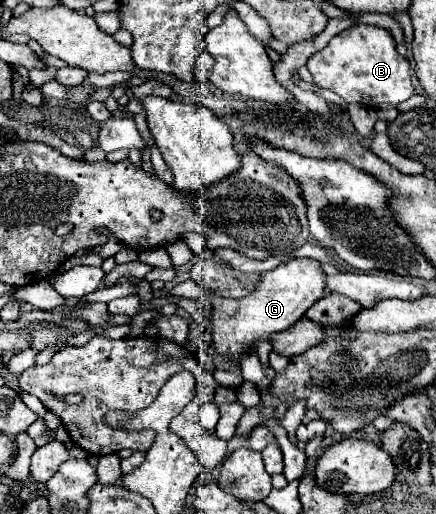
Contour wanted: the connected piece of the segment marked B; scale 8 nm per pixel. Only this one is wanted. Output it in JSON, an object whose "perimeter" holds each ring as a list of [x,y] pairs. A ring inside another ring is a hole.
{"perimeter":[[[356,24],[346,32],[340,32],[324,50],[316,52],[308,60],[306,68],[320,88],[328,88],[342,96],[344,102],[354,102],[360,106],[398,106],[414,94],[410,62],[404,56],[398,56],[392,34],[378,26]]]}

